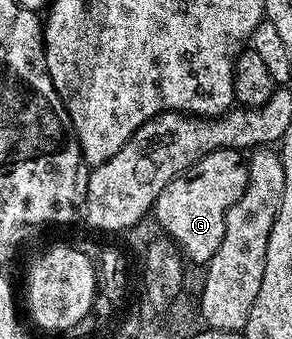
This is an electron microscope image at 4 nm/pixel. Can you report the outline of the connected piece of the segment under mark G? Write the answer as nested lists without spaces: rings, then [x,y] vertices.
[[[238,149],[213,151],[182,172],[160,193],[154,203],[153,218],[158,218],[162,231],[174,242],[192,264],[205,265],[220,249],[226,232],[226,214],[240,199],[248,185],[247,160]]]

